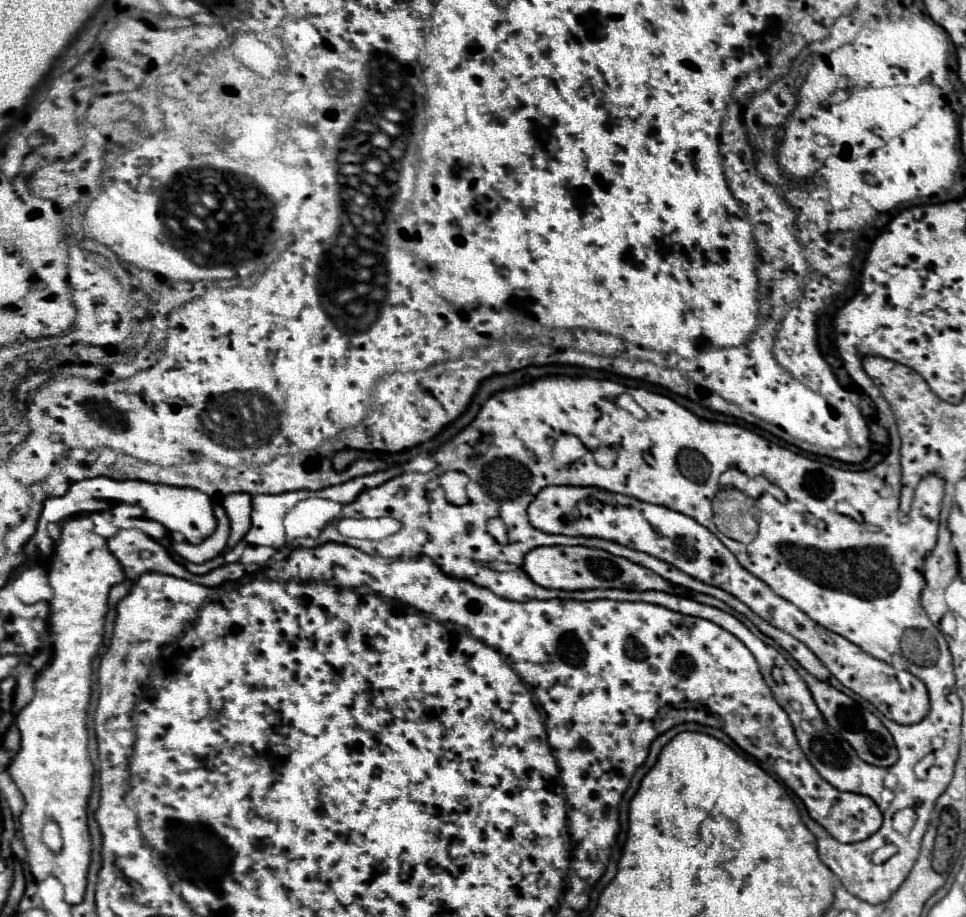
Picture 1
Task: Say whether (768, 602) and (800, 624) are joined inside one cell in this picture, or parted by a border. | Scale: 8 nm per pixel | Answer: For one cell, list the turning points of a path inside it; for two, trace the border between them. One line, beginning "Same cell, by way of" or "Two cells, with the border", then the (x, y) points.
Same cell, by way of (799, 617)

